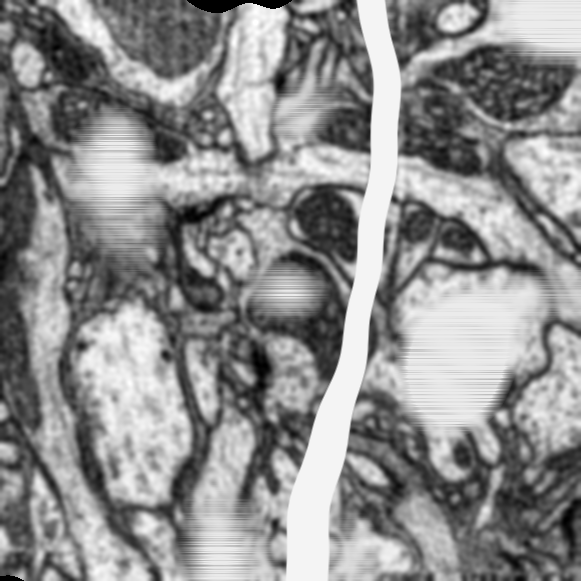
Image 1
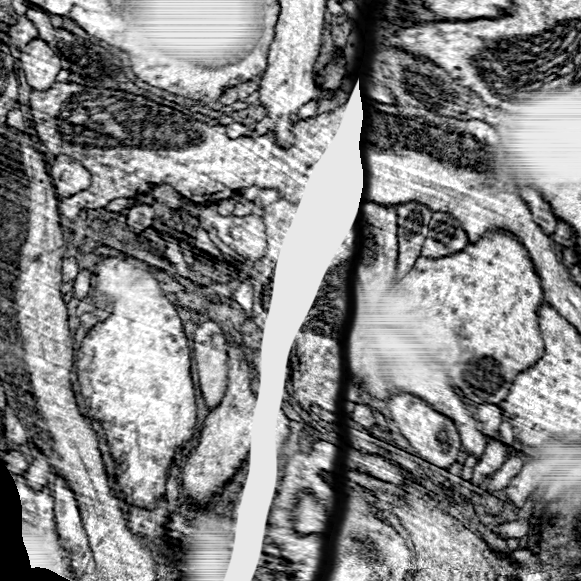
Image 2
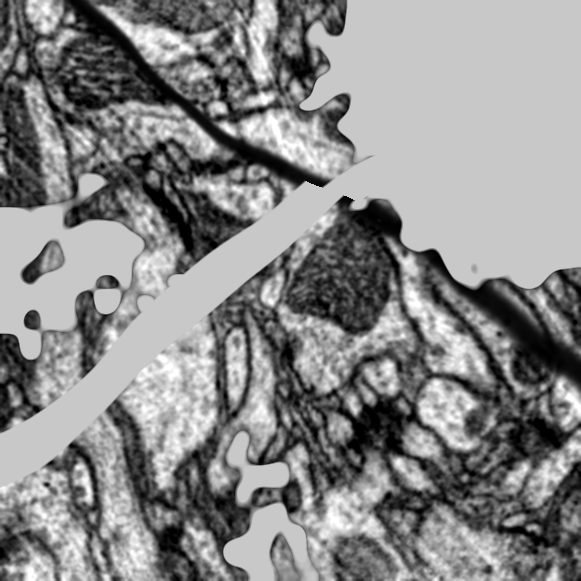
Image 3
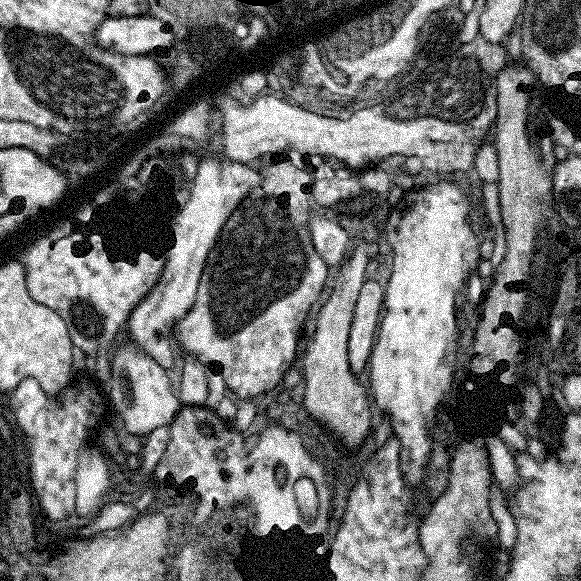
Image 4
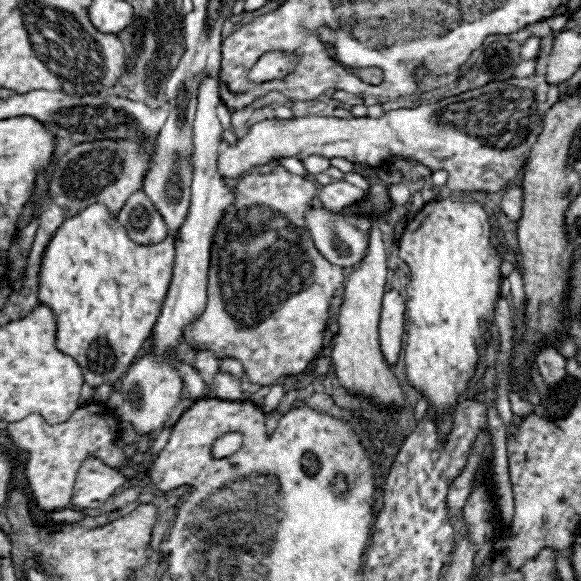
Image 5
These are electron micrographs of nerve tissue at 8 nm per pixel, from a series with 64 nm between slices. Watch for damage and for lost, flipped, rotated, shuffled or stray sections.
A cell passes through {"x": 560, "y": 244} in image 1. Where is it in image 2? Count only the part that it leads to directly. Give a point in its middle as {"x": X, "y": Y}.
{"x": 546, "y": 219}

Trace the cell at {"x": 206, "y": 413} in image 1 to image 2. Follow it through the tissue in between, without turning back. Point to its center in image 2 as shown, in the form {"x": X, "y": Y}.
{"x": 211, "y": 341}

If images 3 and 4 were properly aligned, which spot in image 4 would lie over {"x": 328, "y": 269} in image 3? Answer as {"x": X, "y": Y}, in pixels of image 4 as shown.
{"x": 274, "y": 250}

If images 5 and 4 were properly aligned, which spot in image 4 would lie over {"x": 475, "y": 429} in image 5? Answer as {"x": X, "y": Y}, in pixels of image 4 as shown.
{"x": 454, "y": 450}

